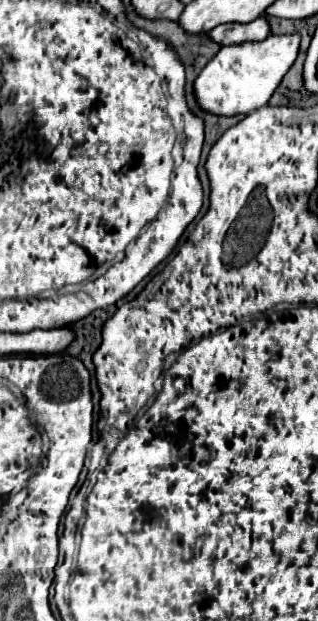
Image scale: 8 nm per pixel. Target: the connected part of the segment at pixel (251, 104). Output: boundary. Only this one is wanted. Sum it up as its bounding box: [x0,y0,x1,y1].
[195,32,299,116]

